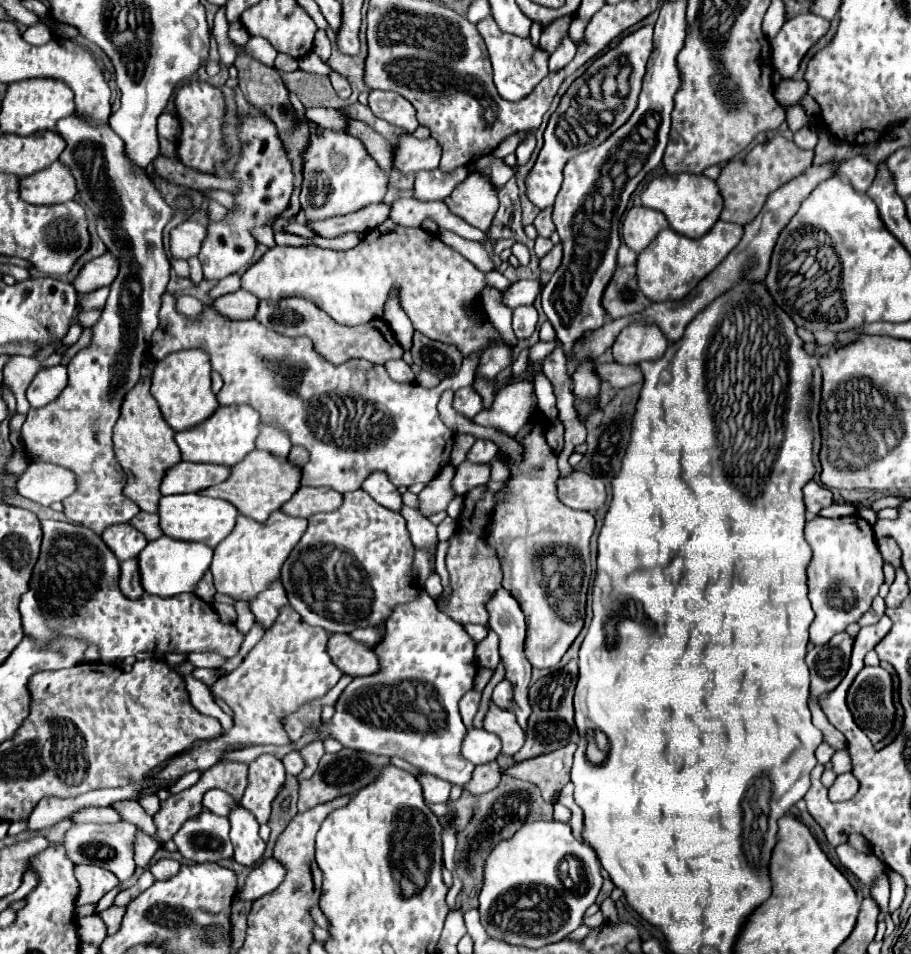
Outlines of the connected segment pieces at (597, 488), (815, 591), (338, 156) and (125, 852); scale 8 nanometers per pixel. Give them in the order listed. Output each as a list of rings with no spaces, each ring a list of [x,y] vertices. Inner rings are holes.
[[[572,470],[566,478],[558,480],[558,498],[568,508],[594,512],[604,504],[606,488],[600,478],[588,476],[580,470]]]
[[[816,516],[806,522],[804,538],[812,548],[812,562],[808,566],[810,602],[816,618],[810,626],[810,642],[824,646],[828,640],[844,632],[848,624],[858,622],[878,596],[878,588],[884,582],[882,556],[876,546],[872,526],[860,516],[848,518],[822,518]]]
[[[322,130],[320,136],[310,136],[312,144],[304,154],[304,182],[300,192],[300,204],[308,222],[334,218],[356,212],[368,204],[382,202],[386,194],[388,174],[368,154],[364,144],[346,134]]]
[[[116,822],[116,824],[76,824],[72,826],[64,836],[64,848],[68,852],[68,858],[74,864],[96,864],[100,868],[110,870],[116,874],[120,882],[128,880],[136,868],[132,856],[134,856],[134,832],[136,826],[128,822]]]

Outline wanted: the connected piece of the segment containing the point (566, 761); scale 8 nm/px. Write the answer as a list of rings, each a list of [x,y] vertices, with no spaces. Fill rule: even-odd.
[[[568,744],[550,754],[542,754],[542,756],[524,760],[520,764],[514,764],[512,768],[504,772],[514,778],[536,784],[542,792],[542,798],[548,804],[556,804],[562,788],[570,782],[570,768],[572,768],[574,752],[576,752],[576,744]]]

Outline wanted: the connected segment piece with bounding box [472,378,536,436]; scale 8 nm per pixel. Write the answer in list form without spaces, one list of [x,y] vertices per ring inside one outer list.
[[[524,378],[500,388],[490,408],[482,408],[482,412],[472,420],[480,426],[490,426],[508,436],[516,436],[520,428],[530,420],[534,406],[534,382]]]

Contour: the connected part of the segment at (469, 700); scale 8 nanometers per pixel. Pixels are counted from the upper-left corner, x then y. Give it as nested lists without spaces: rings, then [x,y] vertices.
[[[470,690],[462,700],[460,700],[460,714],[462,720],[466,724],[466,728],[472,728],[472,720],[478,712],[478,704],[480,704],[480,692],[478,690]]]

